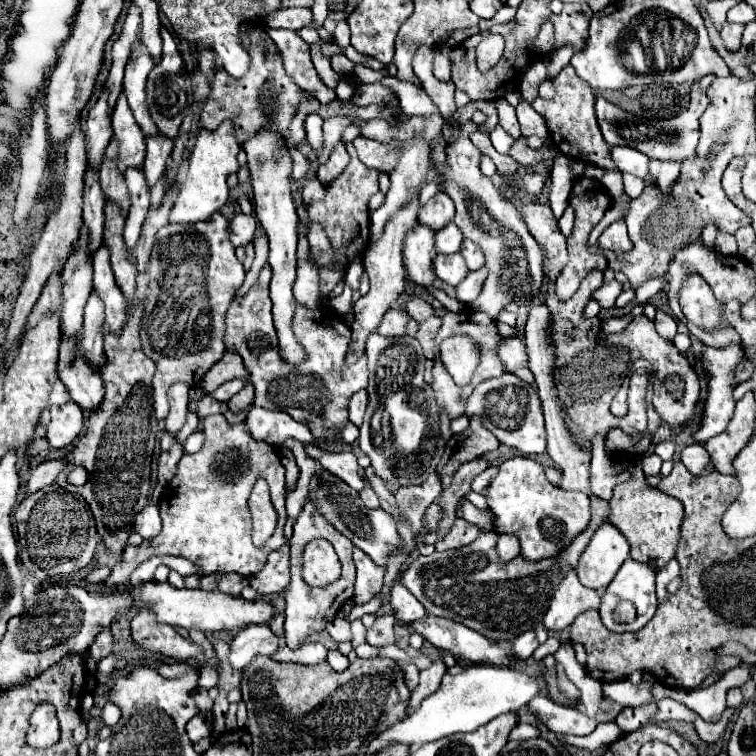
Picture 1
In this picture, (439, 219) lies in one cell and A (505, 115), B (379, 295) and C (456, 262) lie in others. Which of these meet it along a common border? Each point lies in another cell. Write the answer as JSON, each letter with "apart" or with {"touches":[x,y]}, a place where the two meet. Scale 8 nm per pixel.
{"A":"apart","B":{"touches":[418,214]},"C":"apart"}

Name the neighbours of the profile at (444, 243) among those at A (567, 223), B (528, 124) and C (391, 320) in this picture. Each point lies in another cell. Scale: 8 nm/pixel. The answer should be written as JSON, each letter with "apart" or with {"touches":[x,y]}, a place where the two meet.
{"A":"apart","B":"apart","C":"apart"}

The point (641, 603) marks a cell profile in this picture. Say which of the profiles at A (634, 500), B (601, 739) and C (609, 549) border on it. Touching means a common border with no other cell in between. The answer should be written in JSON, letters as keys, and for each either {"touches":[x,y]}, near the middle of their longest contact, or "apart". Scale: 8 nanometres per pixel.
{"A":{"touches":[644,562]},"B":"apart","C":{"touches":[614,575]}}

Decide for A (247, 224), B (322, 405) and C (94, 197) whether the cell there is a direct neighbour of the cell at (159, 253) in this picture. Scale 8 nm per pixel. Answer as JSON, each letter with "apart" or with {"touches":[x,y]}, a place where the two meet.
{"A":{"touches":[228,236]},"B":{"touches":[224,325]},"C":"apart"}

